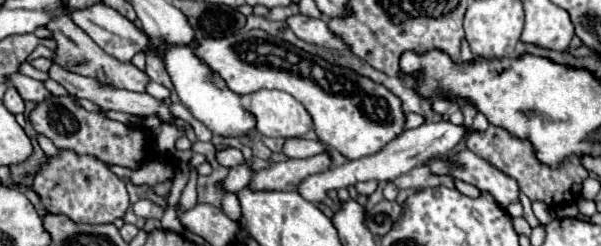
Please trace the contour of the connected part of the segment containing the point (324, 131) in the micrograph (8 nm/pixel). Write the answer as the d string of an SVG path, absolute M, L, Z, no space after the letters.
M241 30L225 38L197 38L189 46L239 96L255 94L261 88L277 88L291 94L311 114L319 140L349 160L379 152L403 132L405 114L399 98L387 92L387 88L349 68L333 66L319 56L311 56L263 30Z

